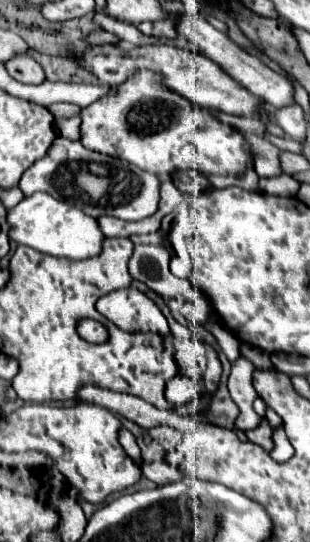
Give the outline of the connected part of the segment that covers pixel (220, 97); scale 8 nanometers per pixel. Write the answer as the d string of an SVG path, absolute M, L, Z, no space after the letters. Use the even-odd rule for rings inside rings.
M92 46L86 48L82 54L74 54L74 60L80 68L88 70L98 78L100 84L106 86L120 86L126 82L134 72L138 70L150 70L162 76L162 84L168 90L174 90L176 94L182 94L192 104L204 106L204 108L216 108L226 114L246 116L246 114L260 114L262 102L254 98L246 88L234 82L216 62L212 62L206 56L192 54L190 50L180 50L174 46L136 46L136 48L122 48L122 46Z

